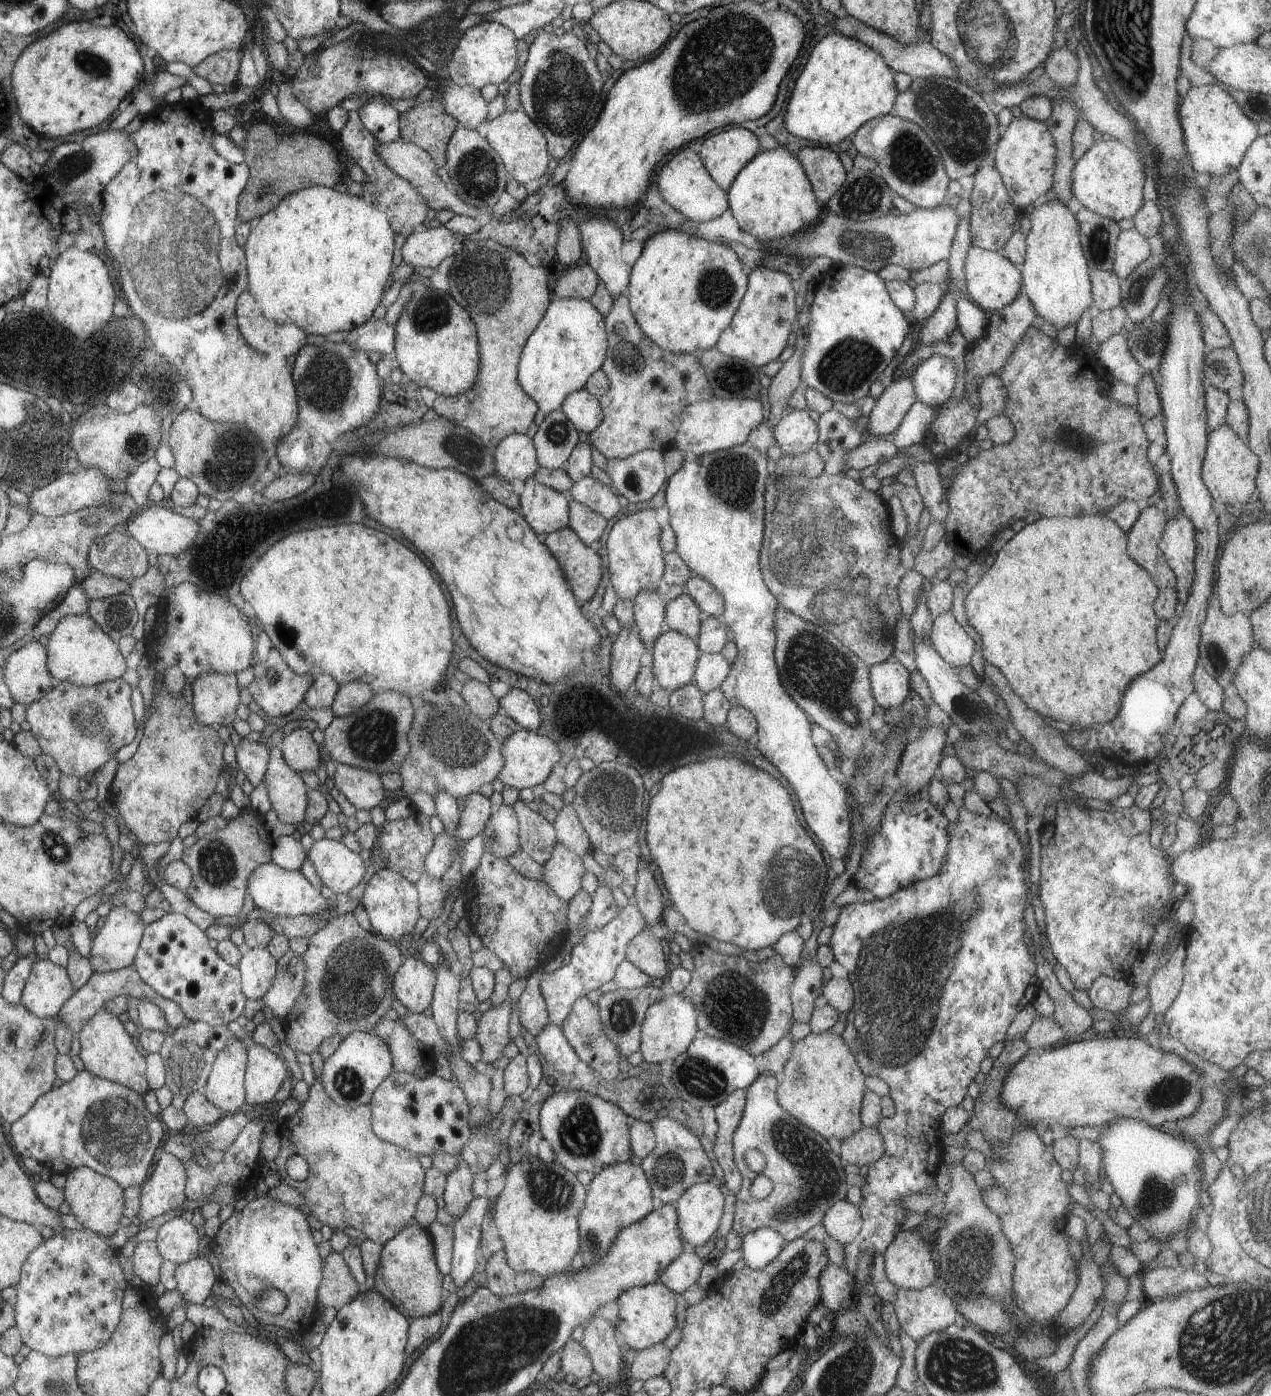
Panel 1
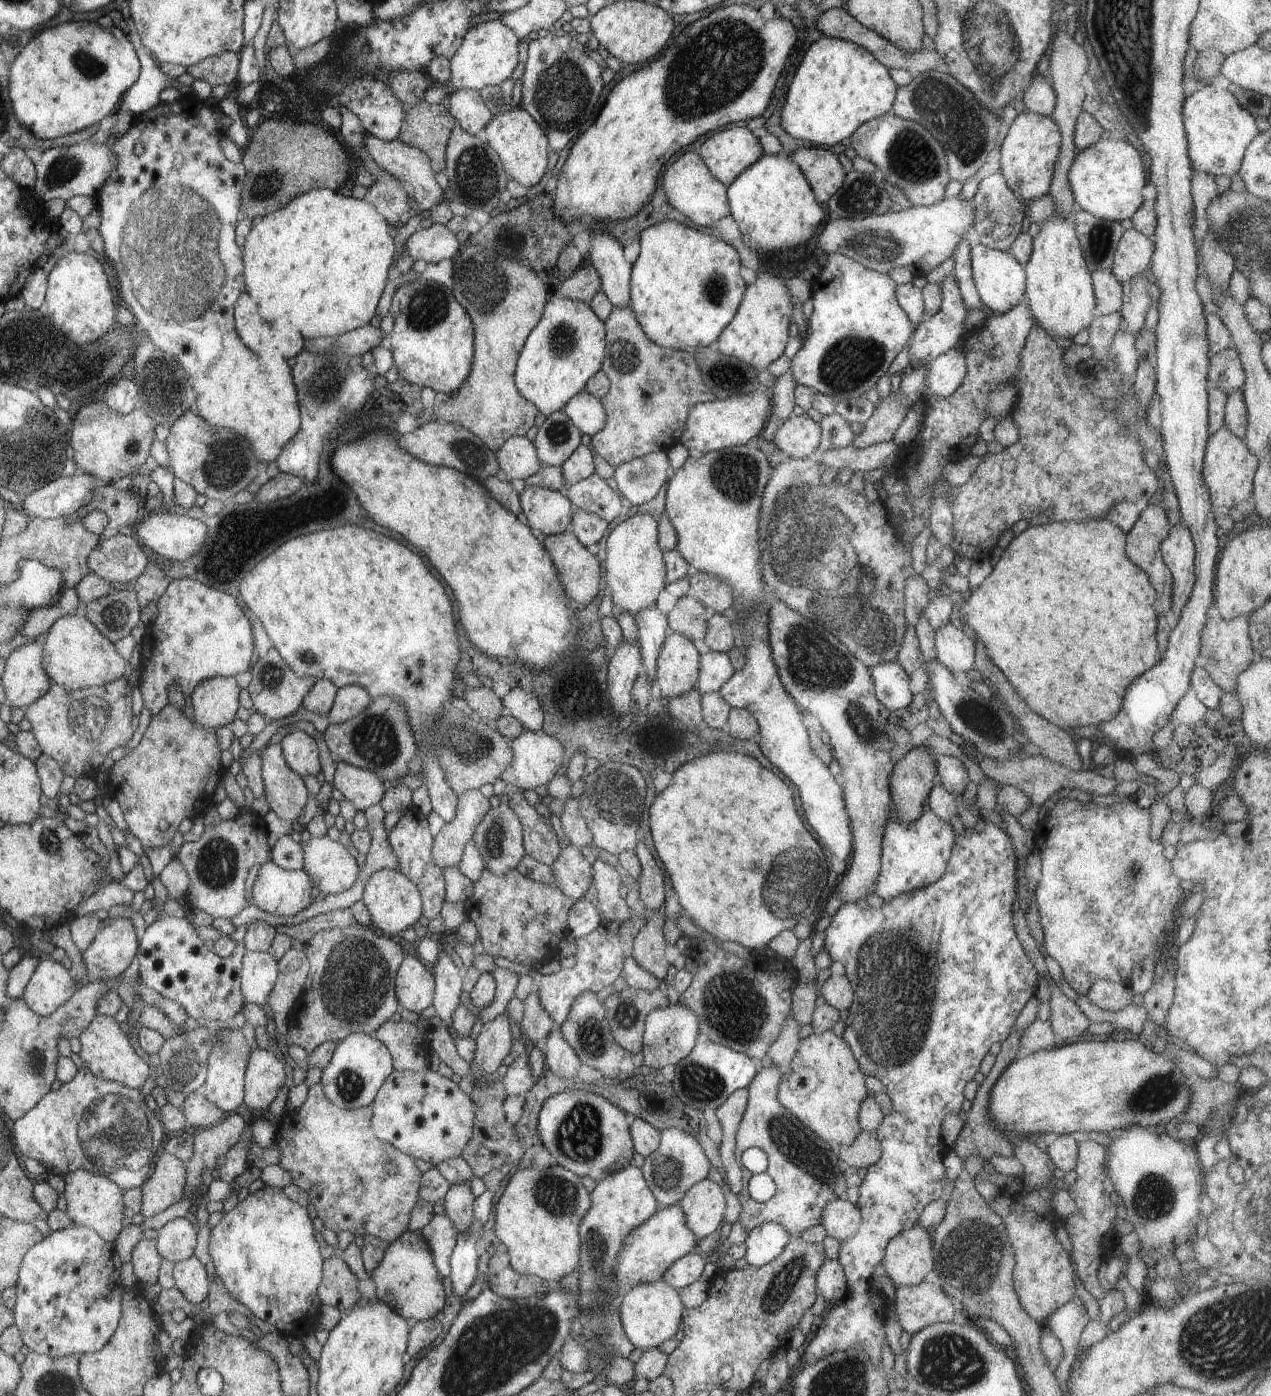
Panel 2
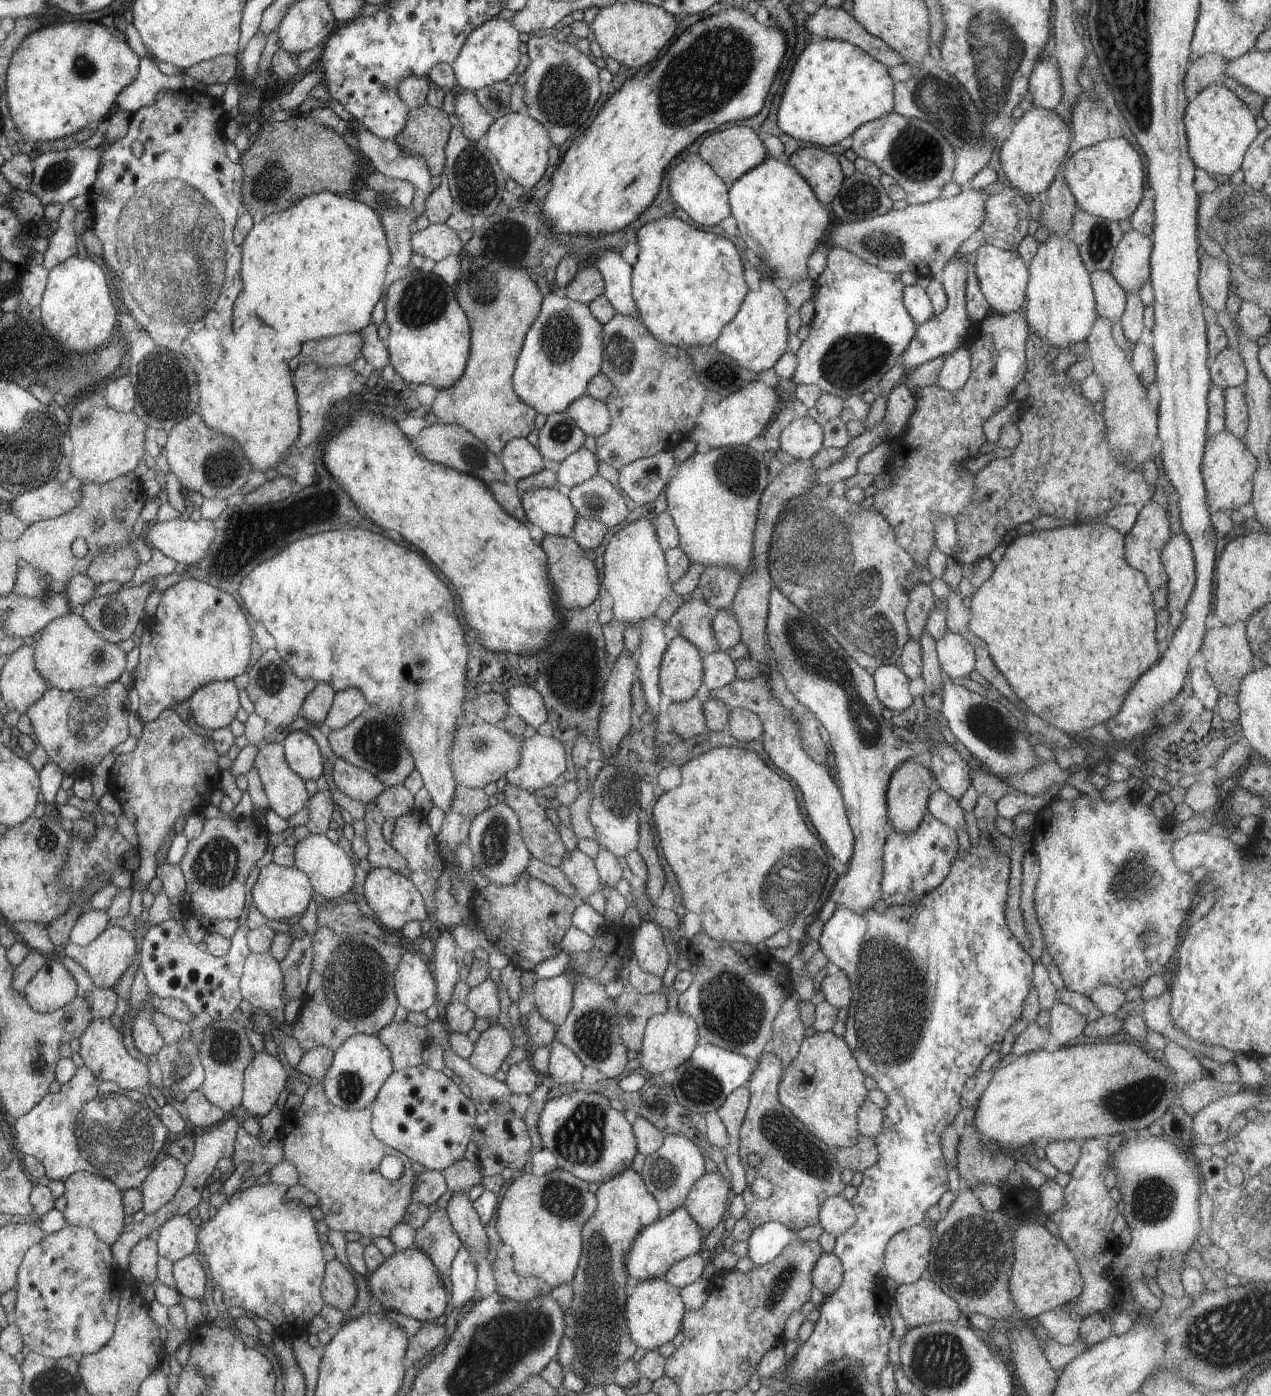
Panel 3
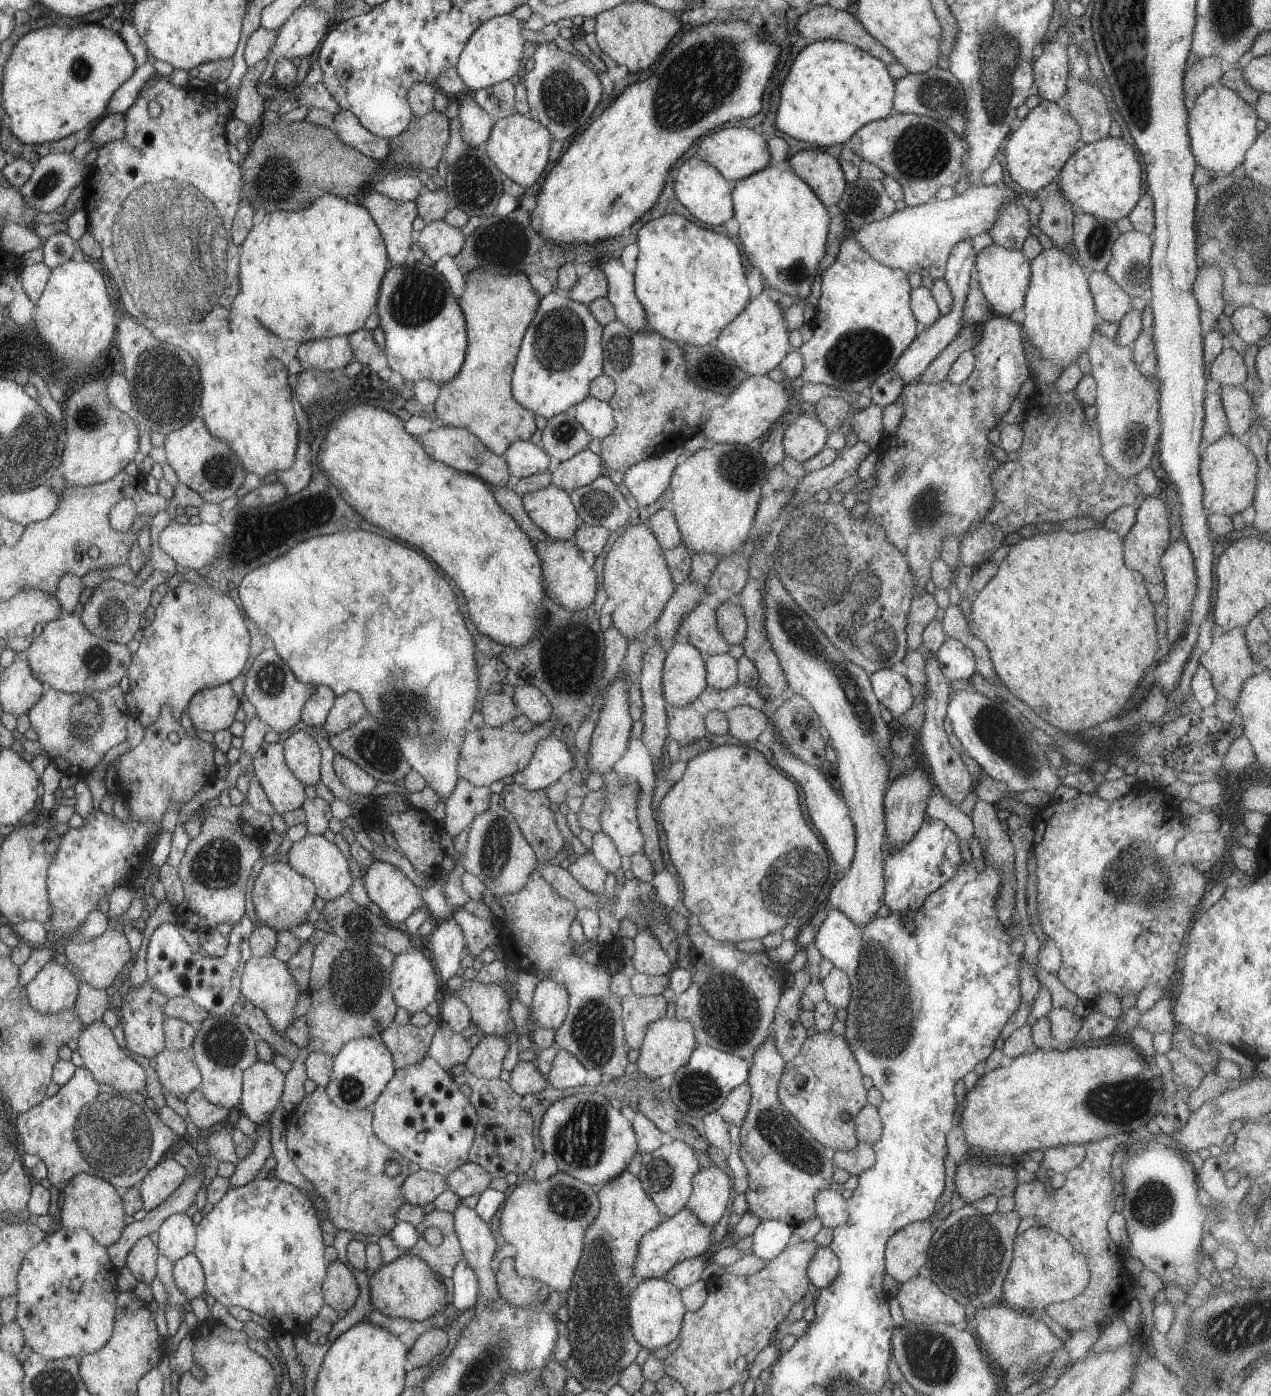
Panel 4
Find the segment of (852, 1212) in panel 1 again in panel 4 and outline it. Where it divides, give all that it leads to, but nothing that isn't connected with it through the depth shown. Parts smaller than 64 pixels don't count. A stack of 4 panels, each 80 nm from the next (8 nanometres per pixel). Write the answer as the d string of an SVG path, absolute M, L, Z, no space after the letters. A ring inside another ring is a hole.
M820 1190L816 1196L816 1215L824 1228L834 1230L838 1226L844 1226L850 1218L850 1211L841 1191Z

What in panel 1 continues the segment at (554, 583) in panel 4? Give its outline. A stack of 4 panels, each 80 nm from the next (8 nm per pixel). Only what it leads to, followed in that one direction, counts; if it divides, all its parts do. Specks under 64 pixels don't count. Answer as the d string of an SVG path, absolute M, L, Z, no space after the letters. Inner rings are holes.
M569 526L548 533L545 542L565 578L568 578L570 590L581 605L586 604L595 596L602 578L600 556Z

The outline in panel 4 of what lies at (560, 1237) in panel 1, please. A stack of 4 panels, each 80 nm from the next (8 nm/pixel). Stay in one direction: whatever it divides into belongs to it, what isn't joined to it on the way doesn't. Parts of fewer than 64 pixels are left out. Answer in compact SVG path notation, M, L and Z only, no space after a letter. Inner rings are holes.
M554 1174L544 1182L534 1182L530 1177L518 1184L502 1204L500 1233L511 1247L516 1249L513 1256L518 1276L544 1282L551 1291L568 1293L574 1285L575 1273L580 1265L584 1236L588 1226L596 1220L600 1204L594 1188L582 1184L566 1174Z

